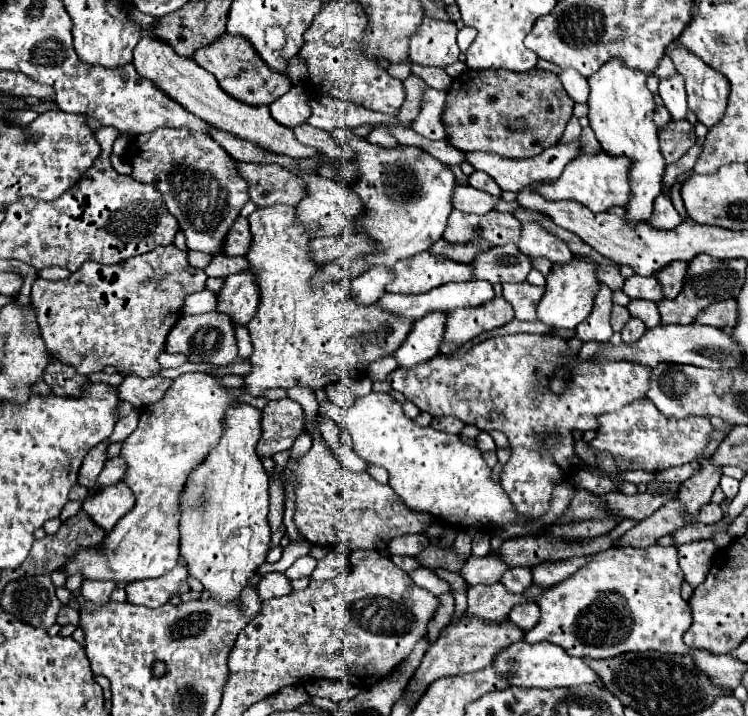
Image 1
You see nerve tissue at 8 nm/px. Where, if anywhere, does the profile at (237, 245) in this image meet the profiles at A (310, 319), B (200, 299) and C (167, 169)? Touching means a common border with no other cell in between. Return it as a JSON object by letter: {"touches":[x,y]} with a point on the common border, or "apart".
{"A":{"touches":[250,236]},"B":"apart","C":{"touches":[227,233]}}

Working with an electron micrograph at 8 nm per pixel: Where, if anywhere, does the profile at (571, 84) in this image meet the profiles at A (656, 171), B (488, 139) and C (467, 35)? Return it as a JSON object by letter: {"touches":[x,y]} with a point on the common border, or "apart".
{"A":{"touches":[588,89]},"B":{"touches":[565,90]},"C":"apart"}

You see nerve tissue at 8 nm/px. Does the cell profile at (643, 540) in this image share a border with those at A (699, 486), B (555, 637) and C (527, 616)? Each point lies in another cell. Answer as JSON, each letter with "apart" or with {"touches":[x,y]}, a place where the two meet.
{"A":{"touches":[682,504]},"B":{"touches":[636,547]},"C":"apart"}

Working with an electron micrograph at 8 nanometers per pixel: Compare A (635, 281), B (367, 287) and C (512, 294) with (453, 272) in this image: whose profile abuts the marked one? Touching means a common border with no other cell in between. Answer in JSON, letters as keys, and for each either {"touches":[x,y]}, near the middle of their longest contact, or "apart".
{"A":"apart","B":{"touches":[391,281]},"C":"apart"}

